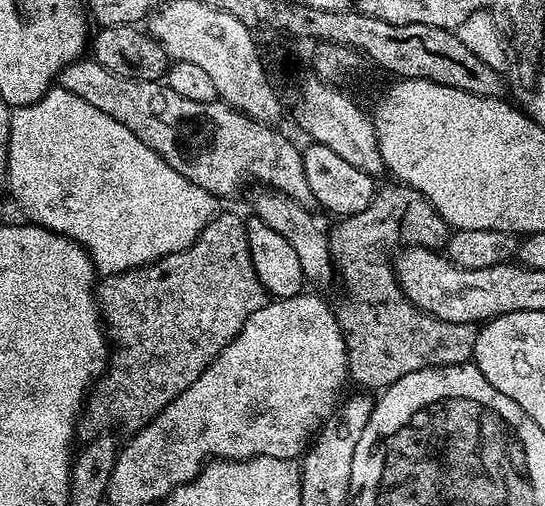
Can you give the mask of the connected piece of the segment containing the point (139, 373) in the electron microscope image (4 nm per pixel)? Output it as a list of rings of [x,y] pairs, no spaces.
[[[225,211],[218,212],[208,221],[191,247],[137,269],[102,276],[96,282],[95,296],[97,311],[111,346],[111,360],[87,394],[79,425],[82,430],[92,431],[122,429],[125,435],[138,433],[163,411],[163,407],[167,407],[167,403],[171,403],[171,399],[183,395],[183,391],[187,391],[187,387],[191,387],[191,383],[195,383],[219,356],[223,347],[239,335],[250,315],[267,304],[265,288],[259,283],[251,263],[245,221]]]

